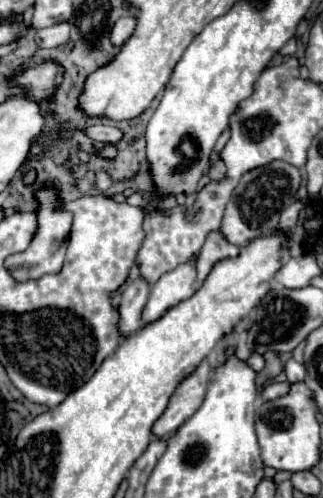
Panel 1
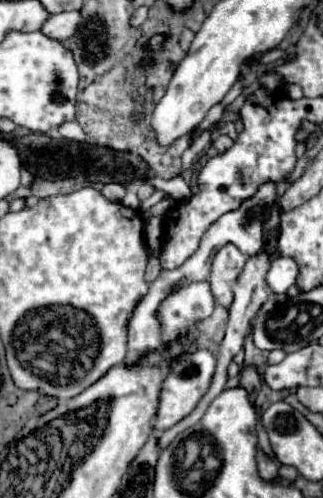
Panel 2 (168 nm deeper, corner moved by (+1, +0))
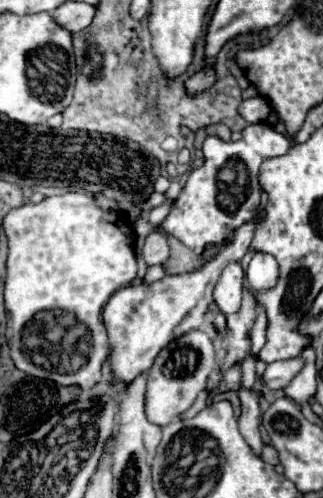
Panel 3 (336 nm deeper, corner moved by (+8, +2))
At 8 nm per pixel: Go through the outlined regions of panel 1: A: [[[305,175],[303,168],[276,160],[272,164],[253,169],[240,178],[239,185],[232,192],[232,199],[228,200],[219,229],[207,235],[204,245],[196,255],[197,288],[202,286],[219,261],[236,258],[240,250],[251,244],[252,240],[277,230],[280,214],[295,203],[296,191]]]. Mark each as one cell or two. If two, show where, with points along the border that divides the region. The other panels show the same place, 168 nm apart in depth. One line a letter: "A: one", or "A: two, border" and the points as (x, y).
A: two, border (218, 230), (226, 240), (232, 242), (240, 249)

